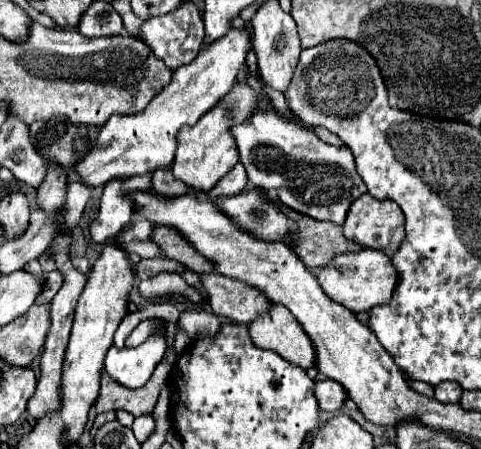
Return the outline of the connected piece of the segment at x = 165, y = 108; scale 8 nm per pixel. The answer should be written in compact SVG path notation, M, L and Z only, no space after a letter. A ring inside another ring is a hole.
M248 29L244 31L228 31L218 43L210 47L202 47L194 63L180 67L172 75L172 83L162 89L150 105L138 115L112 115L108 123L100 129L98 141L92 147L90 155L78 163L76 173L82 183L90 187L106 185L110 179L126 179L132 175L142 175L154 169L168 167L174 159L176 151L176 135L182 125L194 125L208 109L216 105L222 95L230 91L236 81L238 69L246 61L250 45Z

